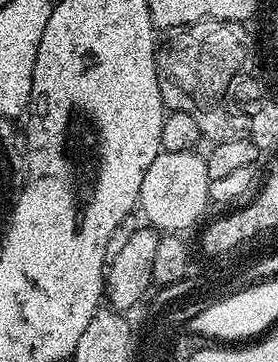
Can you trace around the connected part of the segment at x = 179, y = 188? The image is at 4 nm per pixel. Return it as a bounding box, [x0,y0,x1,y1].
[139,151,212,232]

